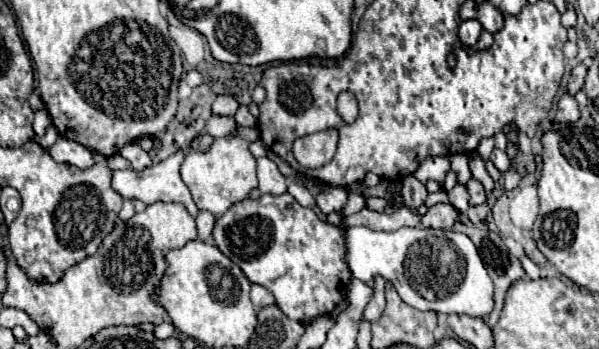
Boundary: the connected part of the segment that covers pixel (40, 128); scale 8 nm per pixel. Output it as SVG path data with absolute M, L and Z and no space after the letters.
M43 109L35 112L32 126L37 136L43 136L45 134L46 128L49 127L51 124L52 122L49 114L47 115L47 110Z

